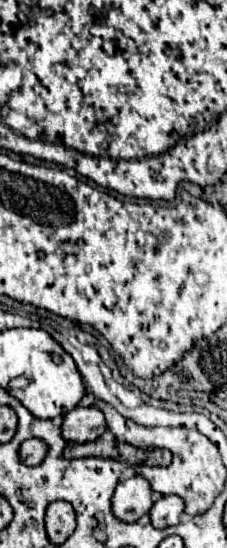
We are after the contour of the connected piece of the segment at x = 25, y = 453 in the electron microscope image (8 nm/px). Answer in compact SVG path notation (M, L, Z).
M30 438L20 446L20 458L26 466L40 464L48 454L48 444L40 438Z

